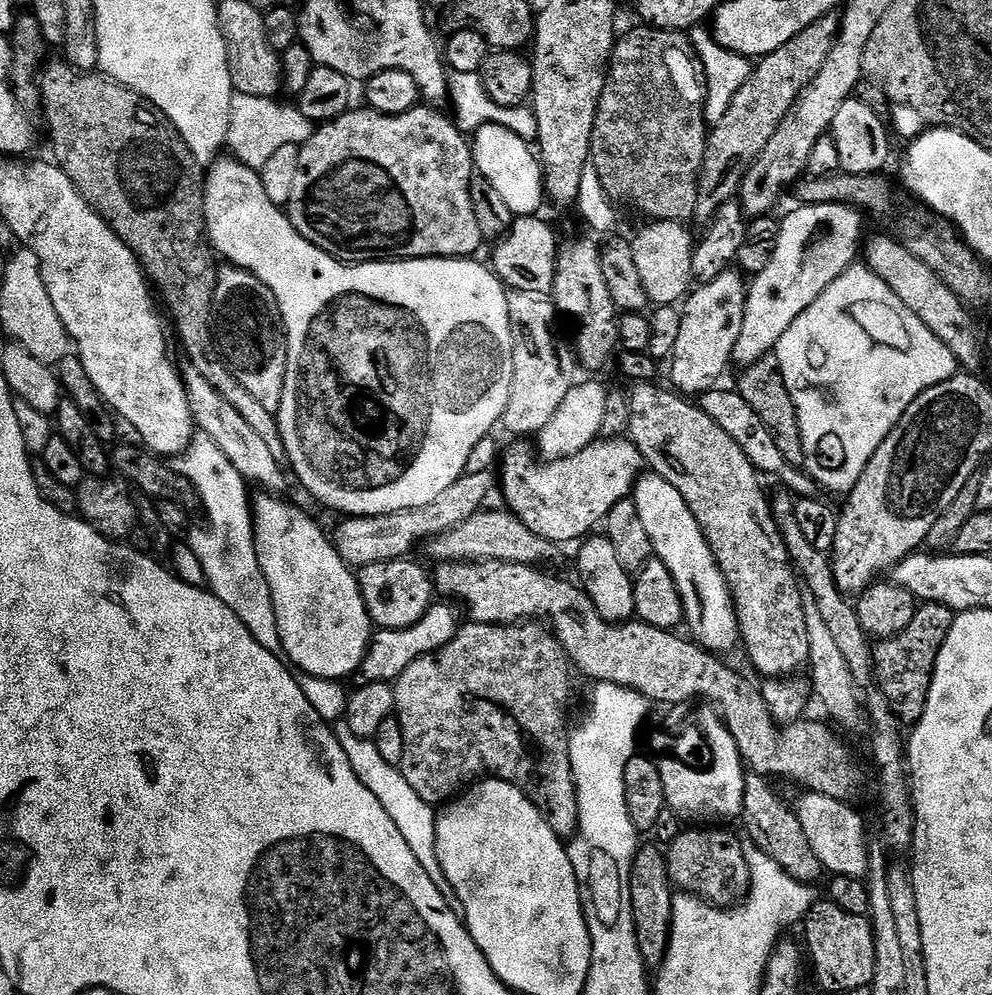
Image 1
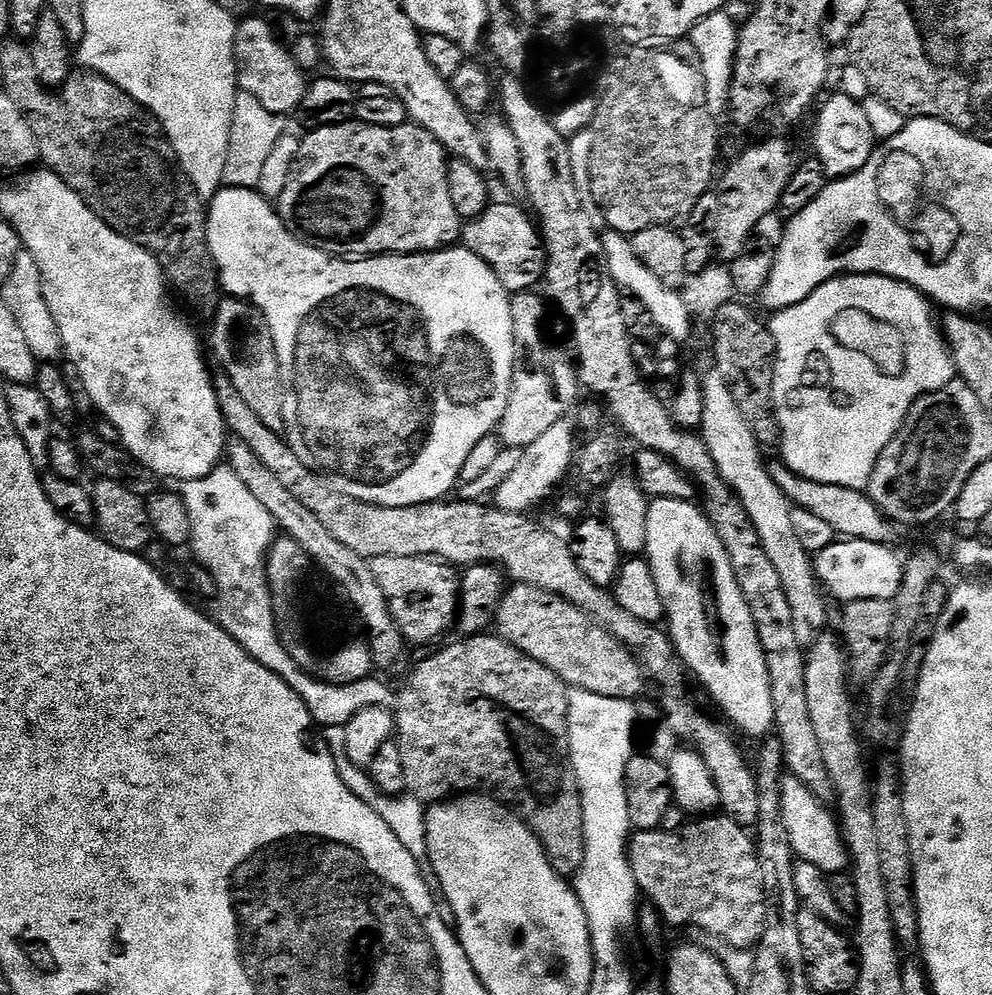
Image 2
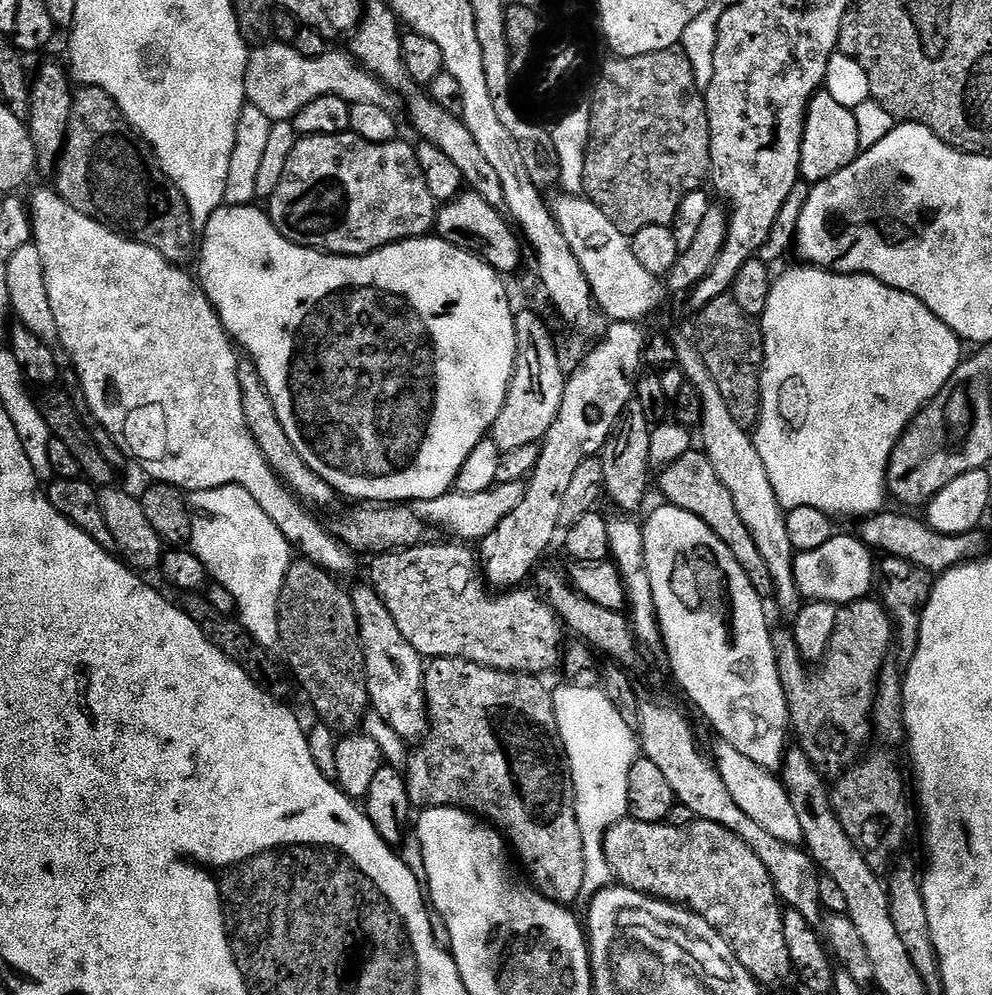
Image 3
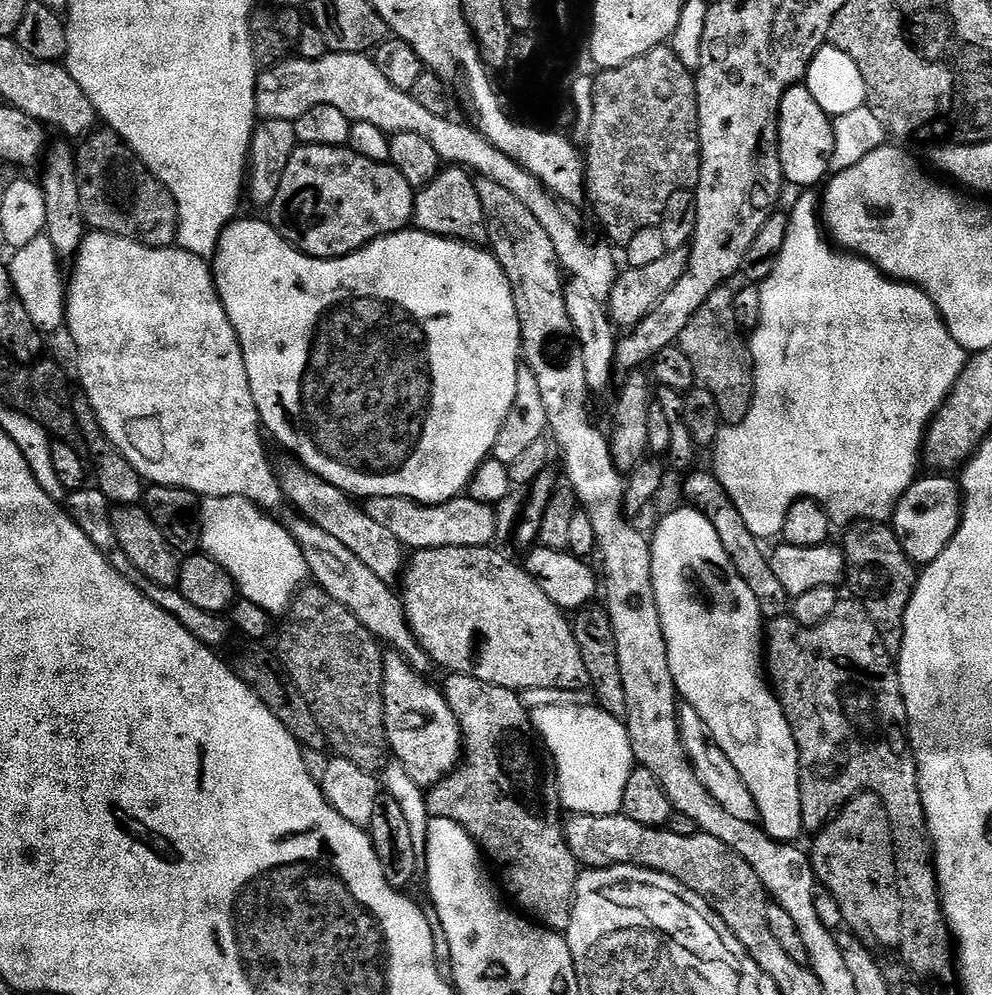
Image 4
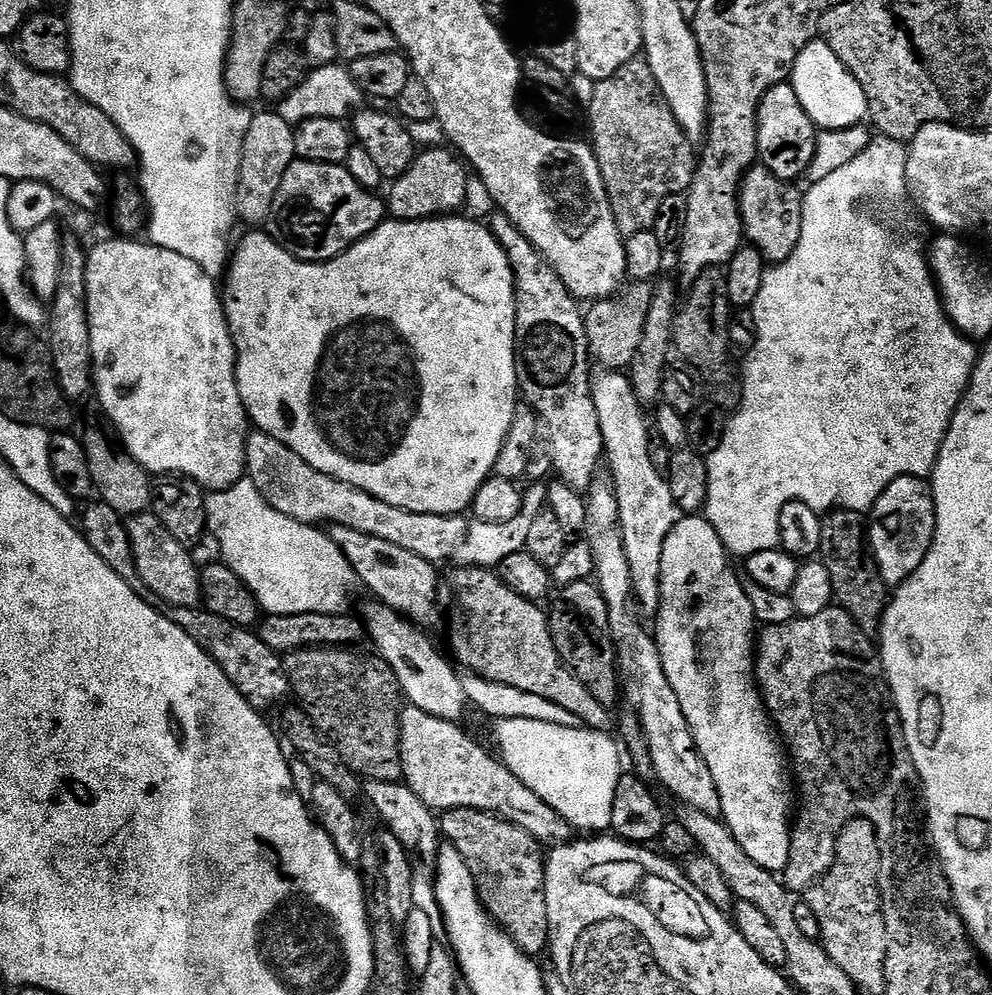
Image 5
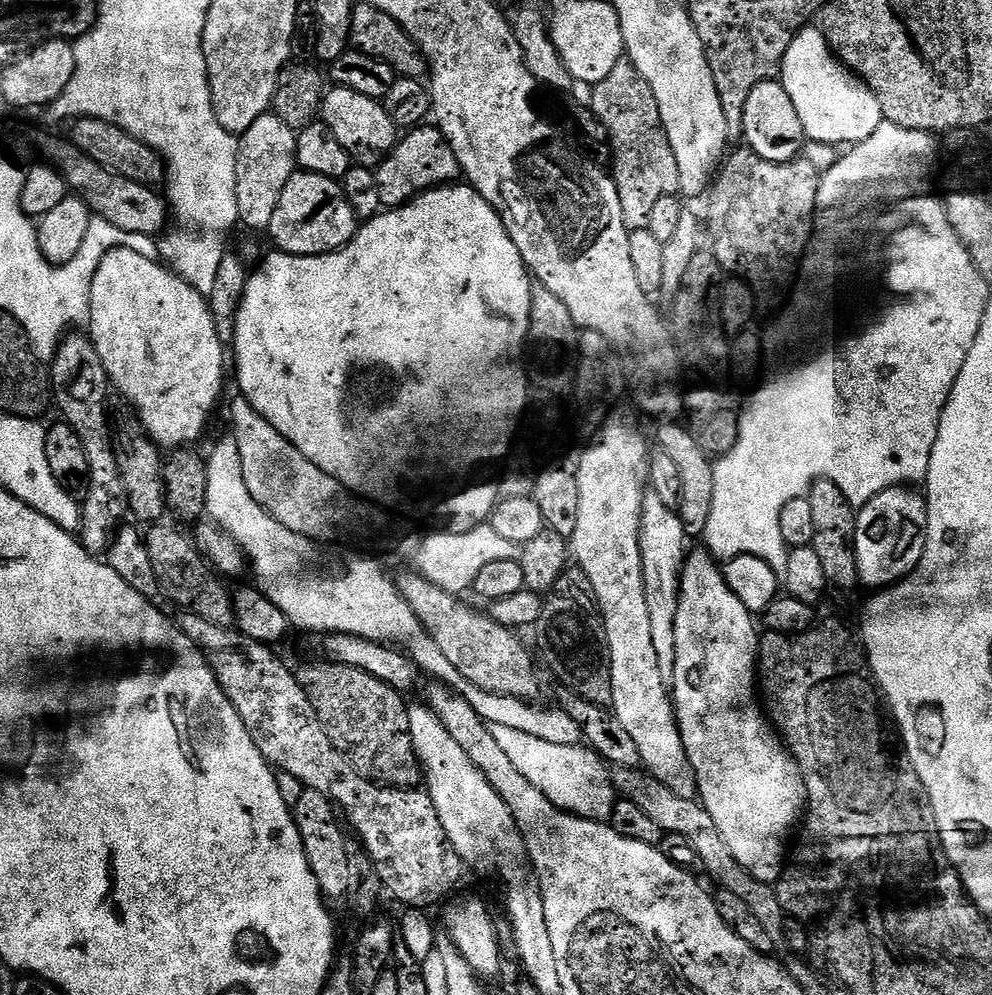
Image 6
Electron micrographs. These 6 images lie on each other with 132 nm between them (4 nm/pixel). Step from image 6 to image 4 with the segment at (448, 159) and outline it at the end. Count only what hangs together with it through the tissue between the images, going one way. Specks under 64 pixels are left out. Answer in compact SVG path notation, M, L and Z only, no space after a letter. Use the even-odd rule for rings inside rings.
M445 167L427 186L419 189L416 192L412 224L419 231L428 232L432 236L444 236L464 244L487 245L486 214L482 214L482 201L478 199L476 180L468 169Z

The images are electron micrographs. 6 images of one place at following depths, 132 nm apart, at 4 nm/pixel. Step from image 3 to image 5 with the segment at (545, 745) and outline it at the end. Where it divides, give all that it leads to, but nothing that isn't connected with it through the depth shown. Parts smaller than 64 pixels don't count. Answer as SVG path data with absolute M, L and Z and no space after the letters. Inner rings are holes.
M455 808L439 817L440 834L447 843L452 844L462 854L466 866L470 866L470 874L474 874L476 889L484 909L488 915L507 932L508 937L527 956L539 957L539 952L549 947L550 929L546 914L546 898L544 897L544 861L545 849L539 840L535 840L526 830L506 822L501 816L473 808Z

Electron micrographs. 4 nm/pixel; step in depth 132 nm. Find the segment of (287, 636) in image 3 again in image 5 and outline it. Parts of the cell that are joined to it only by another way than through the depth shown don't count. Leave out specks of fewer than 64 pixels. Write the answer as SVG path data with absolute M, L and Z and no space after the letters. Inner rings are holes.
M303 648L283 657L291 695L314 726L338 750L344 764L365 781L397 783L402 777L402 693L383 658L352 648Z

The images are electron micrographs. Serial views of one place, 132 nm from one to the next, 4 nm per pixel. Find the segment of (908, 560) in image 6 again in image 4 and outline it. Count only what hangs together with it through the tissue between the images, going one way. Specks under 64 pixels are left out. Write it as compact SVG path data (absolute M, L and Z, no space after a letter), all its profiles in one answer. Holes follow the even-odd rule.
M928 474L923 478L917 478L912 481L911 486L902 494L902 498L896 504L896 509L892 512L890 526L895 530L896 536L900 540L902 550L910 557L912 563L917 566L927 566L946 550L946 546L954 538L954 534L960 529L960 514L962 511L962 493L959 483L952 480L948 474Z

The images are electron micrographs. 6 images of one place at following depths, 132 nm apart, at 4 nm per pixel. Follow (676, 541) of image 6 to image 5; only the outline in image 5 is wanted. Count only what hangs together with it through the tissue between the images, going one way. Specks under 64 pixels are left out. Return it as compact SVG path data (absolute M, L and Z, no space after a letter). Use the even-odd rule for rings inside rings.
M620 370L601 371L593 379L592 397L594 398L594 410L598 410L598 426L602 426L606 466L612 470L610 479L612 485L616 487L620 514L620 536L624 540L626 562L630 566L632 594L636 597L639 611L645 617L652 618L660 608L662 596L662 546L666 546L666 538L670 534L670 530L674 530L678 519L674 494L670 494L667 479L656 469L654 462L650 462L650 424L649 421L648 424L644 421L645 409L641 407L638 398L635 397L629 377Z

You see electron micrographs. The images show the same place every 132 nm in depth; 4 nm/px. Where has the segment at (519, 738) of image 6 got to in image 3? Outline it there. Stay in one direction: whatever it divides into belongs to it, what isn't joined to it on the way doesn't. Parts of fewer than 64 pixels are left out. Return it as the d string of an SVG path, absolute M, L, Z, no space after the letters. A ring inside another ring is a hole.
M564 682L561 688L551 689L552 705L558 722L560 737L564 740L564 754L568 758L568 771L572 774L572 785L576 791L576 813L578 814L578 830L582 830L582 850L586 854L586 878L582 878L582 897L597 896L603 888L613 883L610 862L606 862L604 839L619 820L628 816L628 799L626 798L626 782L630 778L630 766L638 758L638 736L626 722L622 722L622 714L614 710L614 702L606 698L603 687L583 688L580 682Z

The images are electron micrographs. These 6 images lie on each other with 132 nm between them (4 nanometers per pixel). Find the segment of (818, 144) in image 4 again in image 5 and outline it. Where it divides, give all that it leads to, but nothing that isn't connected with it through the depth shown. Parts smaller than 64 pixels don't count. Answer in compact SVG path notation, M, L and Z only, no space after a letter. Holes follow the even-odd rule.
M791 83L774 86L762 98L758 110L758 146L756 155L759 163L783 180L799 181L807 173L815 154L818 129L810 114L802 110L798 94Z

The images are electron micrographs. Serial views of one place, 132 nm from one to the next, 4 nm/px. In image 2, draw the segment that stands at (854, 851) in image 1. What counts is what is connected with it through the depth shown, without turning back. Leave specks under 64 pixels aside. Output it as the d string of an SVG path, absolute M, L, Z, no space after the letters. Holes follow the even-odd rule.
M791 774L785 775L780 781L782 796L782 818L786 822L786 834L790 834L792 851L800 860L814 862L823 872L843 872L849 867L848 848L844 845L837 817L833 809L825 801L819 800L798 778Z

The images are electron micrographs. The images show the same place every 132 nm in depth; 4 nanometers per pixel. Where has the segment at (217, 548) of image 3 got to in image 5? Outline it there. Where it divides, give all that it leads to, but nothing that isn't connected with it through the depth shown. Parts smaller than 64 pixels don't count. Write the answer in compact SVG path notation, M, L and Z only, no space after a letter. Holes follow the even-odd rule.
M243 479L230 488L207 495L207 522L222 552L223 563L232 569L255 596L259 609L274 614L345 615L358 581L346 556L338 550L331 535L317 525L300 523L274 510L260 494L252 480Z

